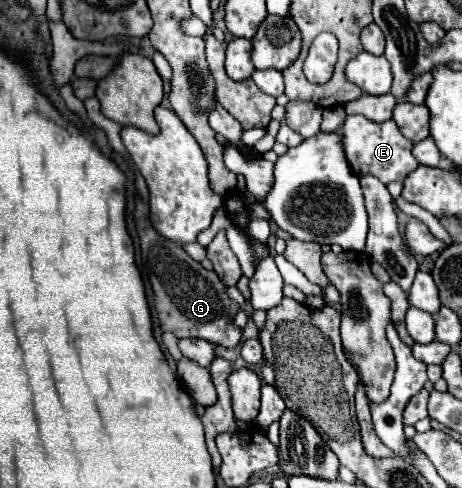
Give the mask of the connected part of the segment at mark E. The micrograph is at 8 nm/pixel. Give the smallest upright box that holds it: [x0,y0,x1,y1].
[339,114,419,184]

